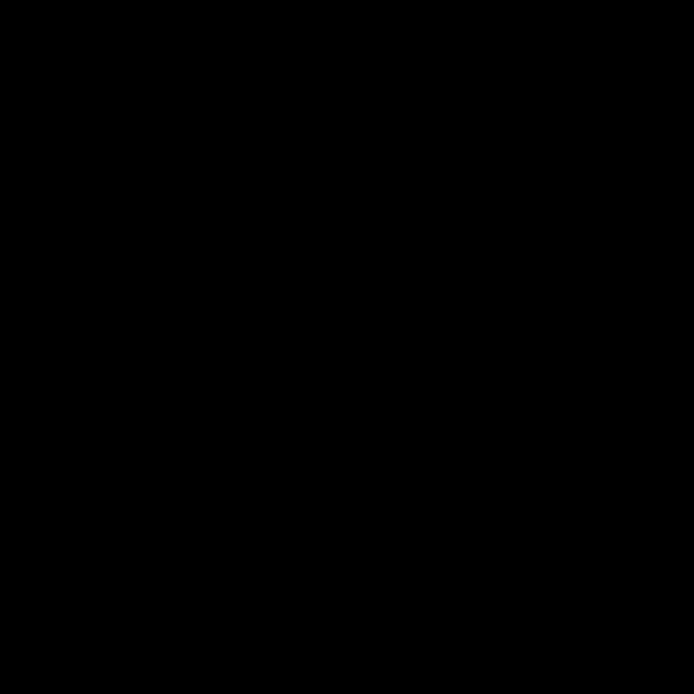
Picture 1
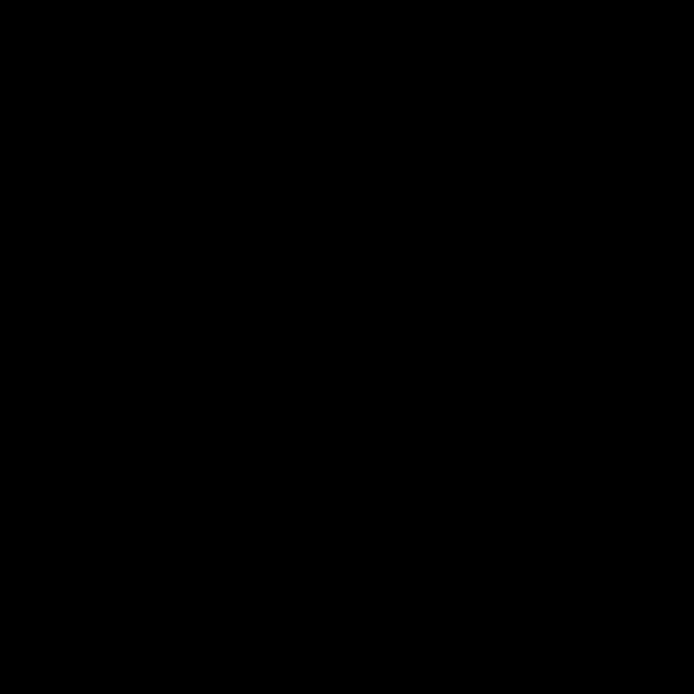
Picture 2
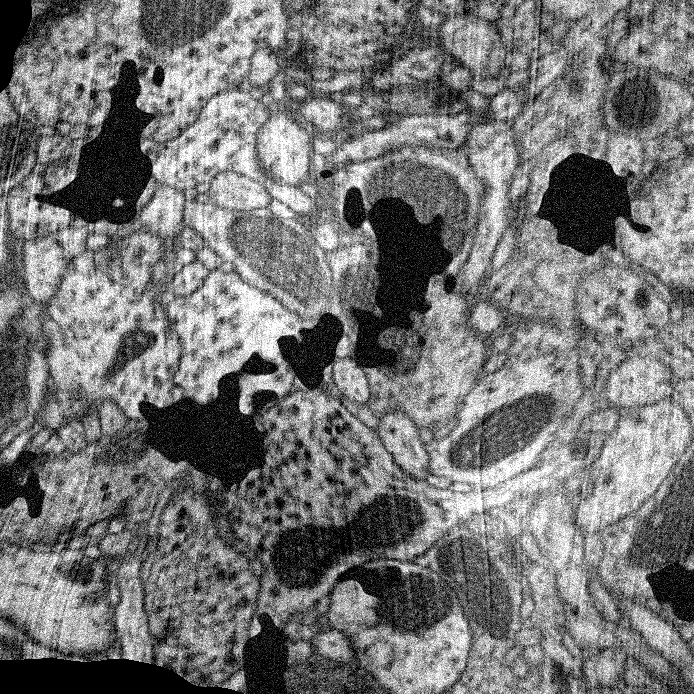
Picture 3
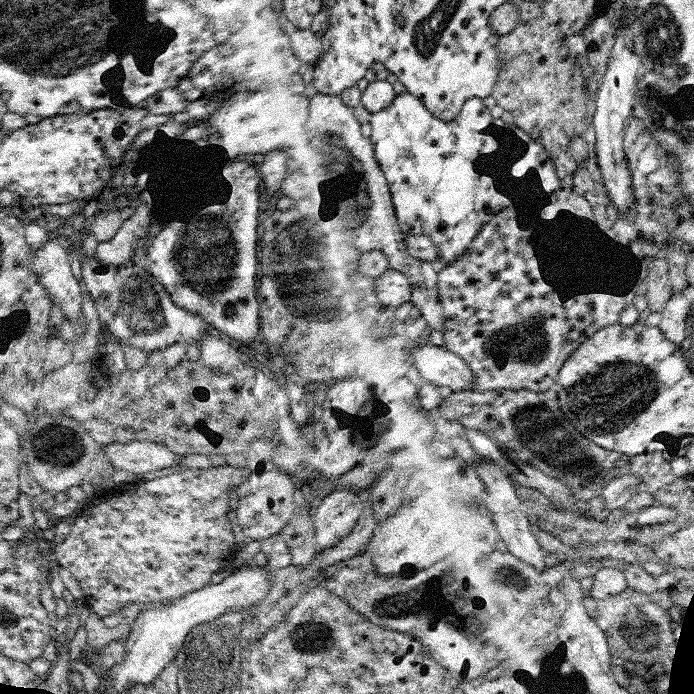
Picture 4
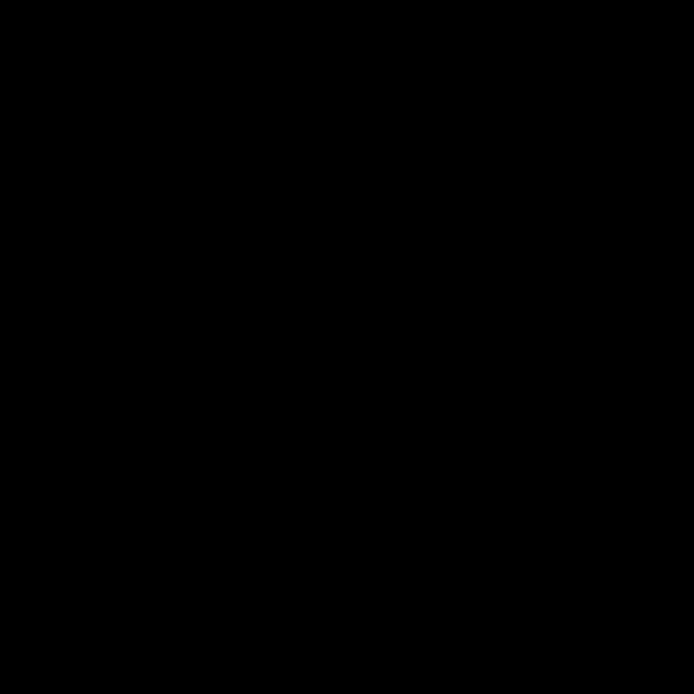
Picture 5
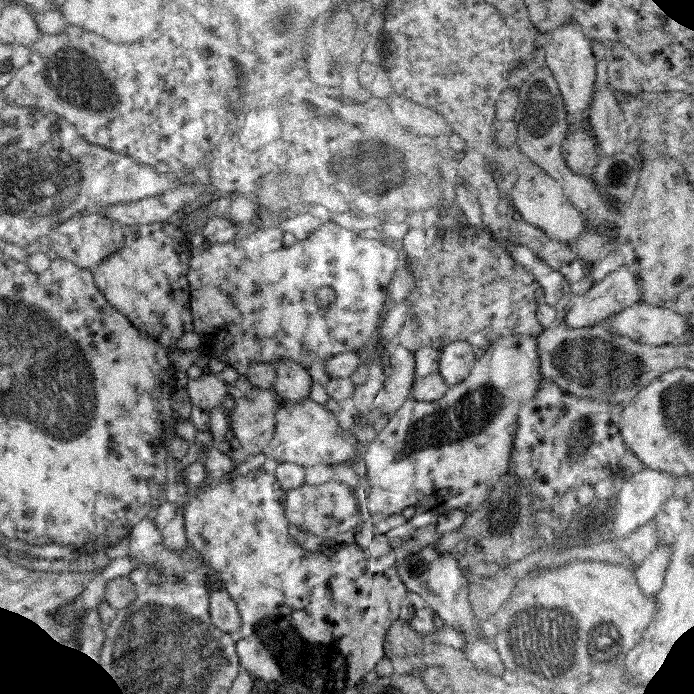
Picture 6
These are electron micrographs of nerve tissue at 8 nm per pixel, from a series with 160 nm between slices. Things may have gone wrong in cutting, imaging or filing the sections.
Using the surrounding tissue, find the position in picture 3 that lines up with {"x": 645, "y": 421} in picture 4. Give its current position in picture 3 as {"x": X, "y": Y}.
{"x": 430, "y": 643}

